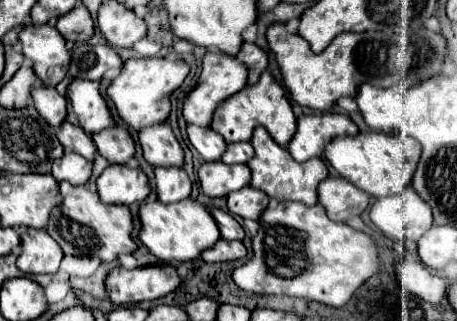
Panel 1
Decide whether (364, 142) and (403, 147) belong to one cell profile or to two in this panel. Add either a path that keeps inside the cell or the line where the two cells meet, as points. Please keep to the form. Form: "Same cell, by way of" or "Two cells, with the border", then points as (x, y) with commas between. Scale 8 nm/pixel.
Same cell, by way of (384, 145)

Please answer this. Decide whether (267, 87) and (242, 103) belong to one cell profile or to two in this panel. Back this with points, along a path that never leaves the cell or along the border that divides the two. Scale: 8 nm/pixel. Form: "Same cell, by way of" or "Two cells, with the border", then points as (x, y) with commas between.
Same cell, by way of (250, 108)

